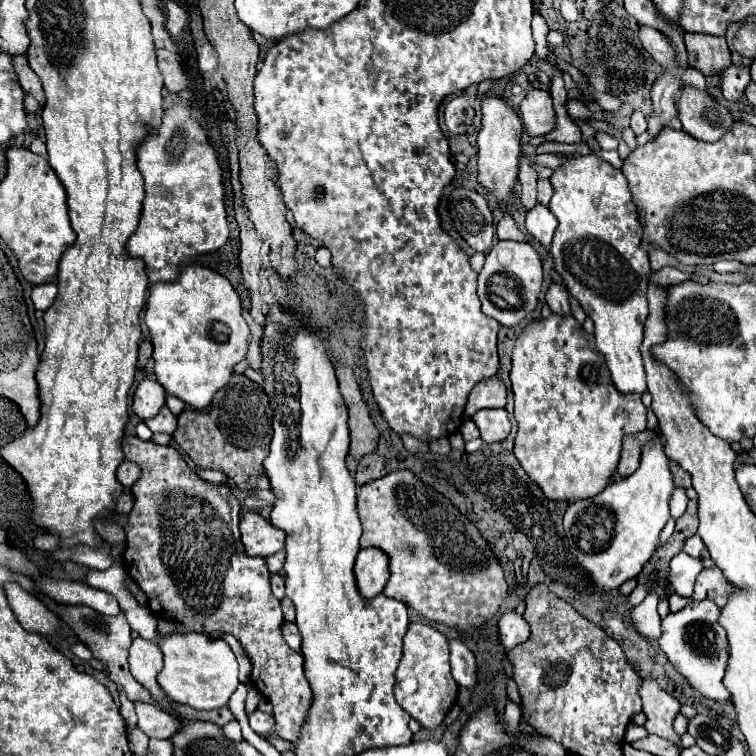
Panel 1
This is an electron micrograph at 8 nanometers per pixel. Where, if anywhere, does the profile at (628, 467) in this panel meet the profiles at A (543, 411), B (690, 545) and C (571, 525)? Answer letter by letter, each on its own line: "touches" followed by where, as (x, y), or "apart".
A: touches (621, 444)
B: apart
C: touches (640, 456)

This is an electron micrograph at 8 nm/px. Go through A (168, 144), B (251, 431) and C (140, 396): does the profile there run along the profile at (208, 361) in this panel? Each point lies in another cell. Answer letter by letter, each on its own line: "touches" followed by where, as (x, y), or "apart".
A: touches (169, 281)
B: touches (215, 395)
C: touches (162, 386)

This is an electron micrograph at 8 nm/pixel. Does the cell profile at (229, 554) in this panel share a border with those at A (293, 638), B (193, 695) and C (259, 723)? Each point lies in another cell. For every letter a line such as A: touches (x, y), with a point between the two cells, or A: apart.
A: touches (286, 641)
B: touches (198, 632)
C: touches (274, 722)

